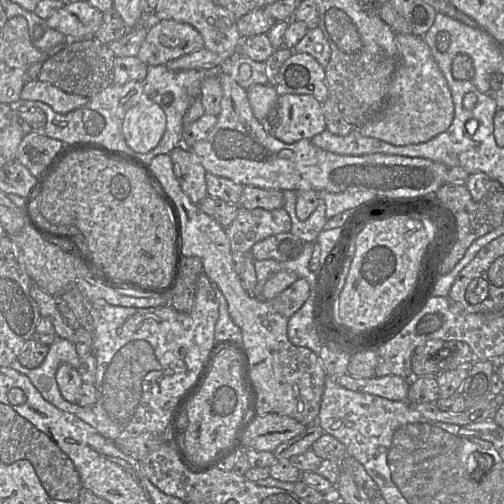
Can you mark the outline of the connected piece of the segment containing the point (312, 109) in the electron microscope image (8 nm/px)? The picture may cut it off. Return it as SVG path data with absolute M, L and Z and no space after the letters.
M281 93L277 100L276 110L268 119L270 134L286 144L292 144L301 139L311 140L325 129L322 104L311 95Z

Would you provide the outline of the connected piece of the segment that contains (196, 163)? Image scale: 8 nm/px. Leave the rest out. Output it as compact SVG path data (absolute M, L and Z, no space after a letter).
M182 144L175 147L169 155L183 191L194 204L199 204L208 195L205 168L191 150Z

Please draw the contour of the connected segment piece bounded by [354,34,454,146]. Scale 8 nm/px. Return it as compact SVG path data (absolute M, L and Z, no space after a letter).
M397 34L398 63L385 97L380 114L361 128L354 128L367 137L384 142L405 146L427 142L438 134L446 131L454 118L454 103L448 83L439 69L429 46L423 38L415 34Z

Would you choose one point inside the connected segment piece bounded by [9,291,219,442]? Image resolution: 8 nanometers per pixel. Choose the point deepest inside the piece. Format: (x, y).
(146, 358)

